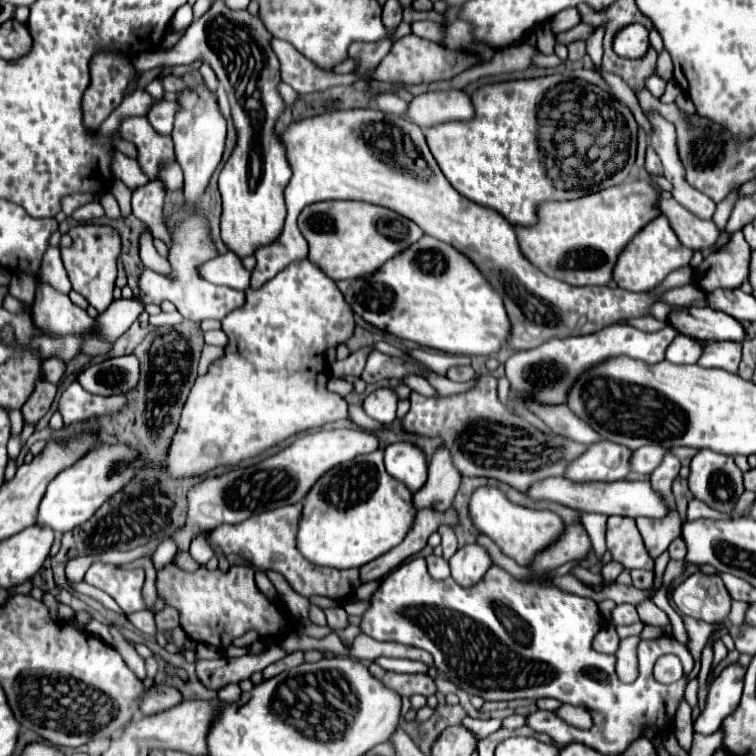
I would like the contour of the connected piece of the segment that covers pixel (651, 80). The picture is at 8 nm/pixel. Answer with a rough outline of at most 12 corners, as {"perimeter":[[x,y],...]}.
{"perimeter":[[657,73],[647,77],[645,87],[653,97],[665,93],[667,79]]}

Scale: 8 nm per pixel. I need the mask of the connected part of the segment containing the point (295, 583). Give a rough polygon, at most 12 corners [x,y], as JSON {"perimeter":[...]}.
{"perimeter":[[301,503],[205,533],[211,547],[277,571],[303,597],[351,597],[359,571],[295,547]]}

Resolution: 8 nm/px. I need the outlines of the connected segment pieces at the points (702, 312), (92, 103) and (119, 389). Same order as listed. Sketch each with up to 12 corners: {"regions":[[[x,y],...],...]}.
{"regions":[[[685,309],[669,321],[701,341],[745,341],[743,325],[717,309]],[[113,53],[91,61],[85,125],[97,129],[125,97],[133,65]],[[137,355],[91,365],[77,381],[95,395],[129,393],[139,383]]]}

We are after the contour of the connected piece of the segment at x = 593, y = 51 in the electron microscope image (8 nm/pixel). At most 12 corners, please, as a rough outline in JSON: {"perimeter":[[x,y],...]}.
{"perimeter":[[605,29],[587,39],[587,53],[595,67],[601,65]]}

